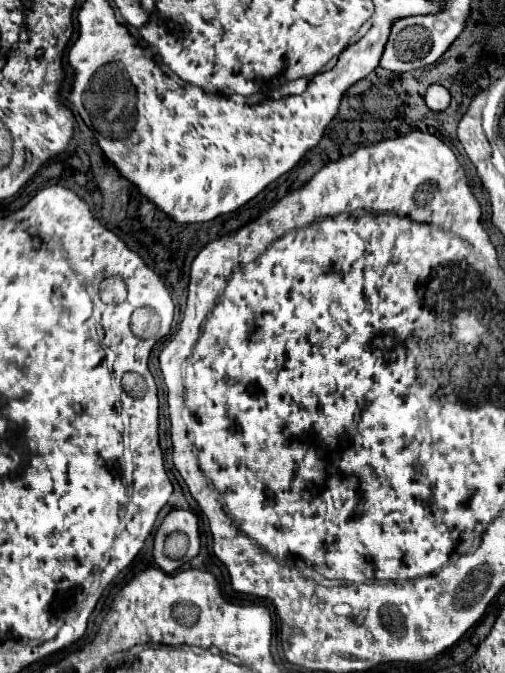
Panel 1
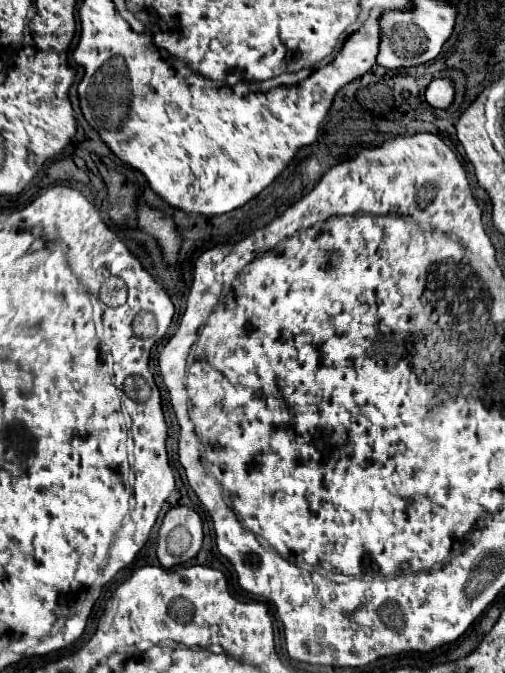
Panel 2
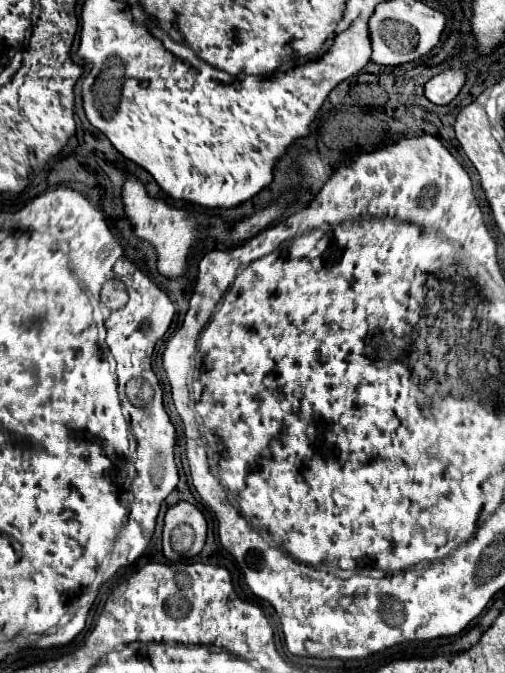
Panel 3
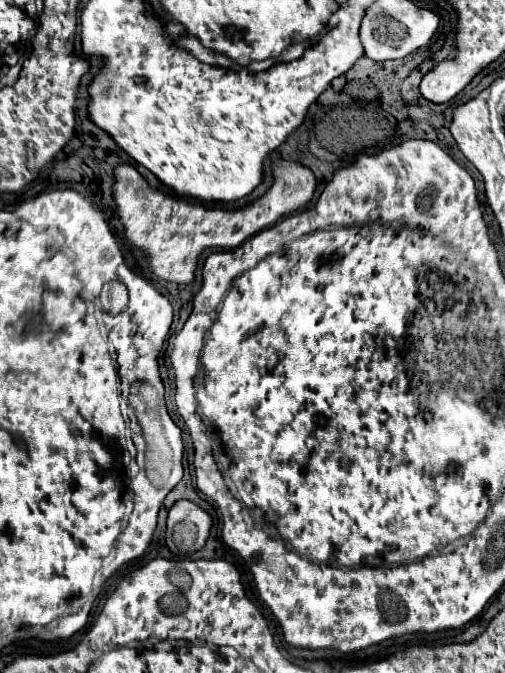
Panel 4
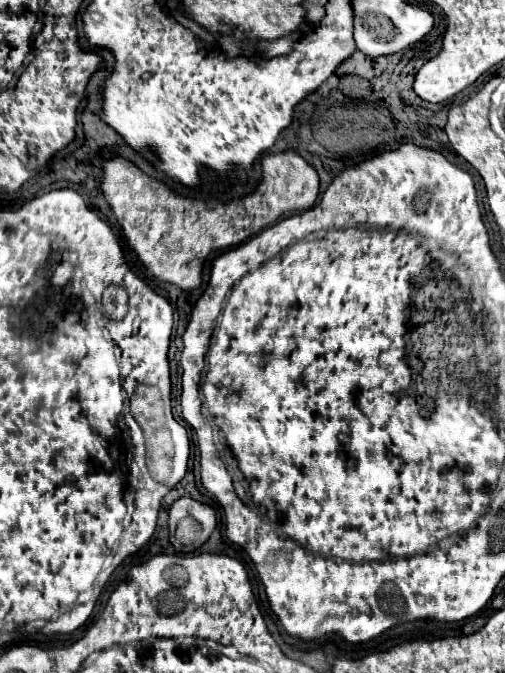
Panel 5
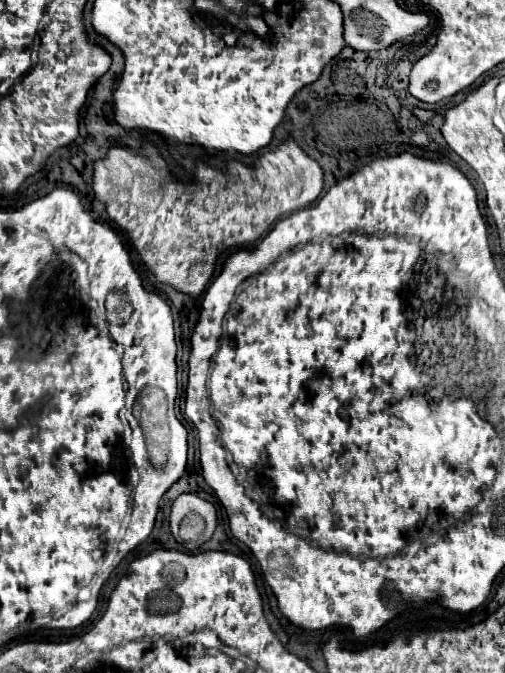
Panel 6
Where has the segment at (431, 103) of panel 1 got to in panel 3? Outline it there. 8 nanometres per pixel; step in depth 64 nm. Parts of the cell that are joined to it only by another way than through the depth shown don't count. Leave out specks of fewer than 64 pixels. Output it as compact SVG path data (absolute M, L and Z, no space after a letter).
M442 70L424 86L424 94L432 104L450 104L466 82L466 70Z

